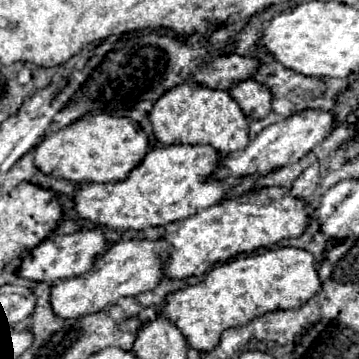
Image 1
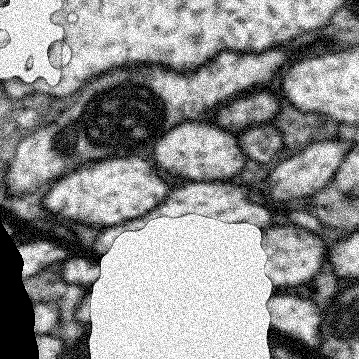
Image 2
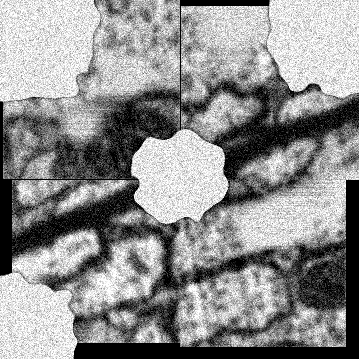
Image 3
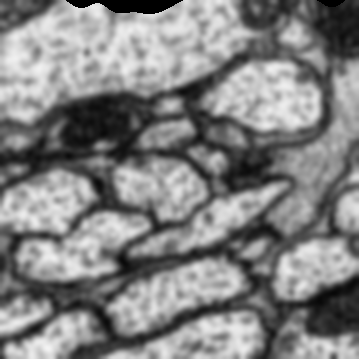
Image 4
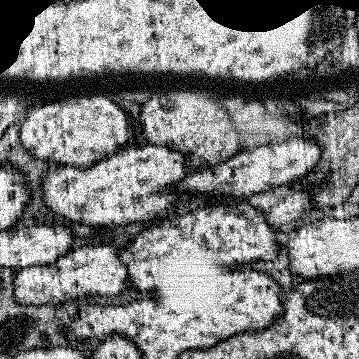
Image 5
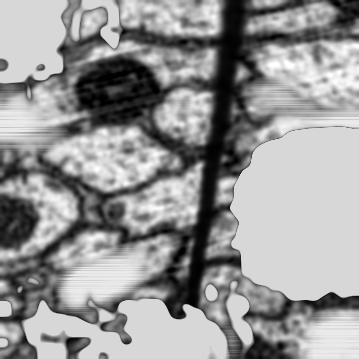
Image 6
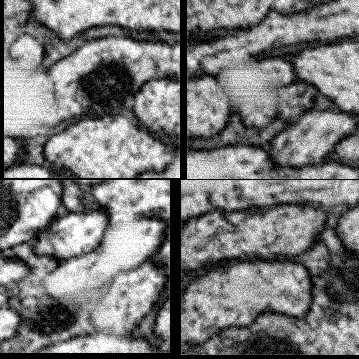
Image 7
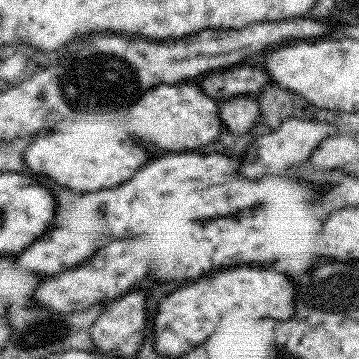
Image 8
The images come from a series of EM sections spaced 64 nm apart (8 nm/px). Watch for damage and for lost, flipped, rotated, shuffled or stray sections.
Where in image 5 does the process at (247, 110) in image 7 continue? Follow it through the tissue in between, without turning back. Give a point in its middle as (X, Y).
(248, 115)

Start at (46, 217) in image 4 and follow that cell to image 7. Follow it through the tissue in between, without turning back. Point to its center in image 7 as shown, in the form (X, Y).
(106, 152)

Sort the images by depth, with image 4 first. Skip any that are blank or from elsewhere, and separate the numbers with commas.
4, 5, 1, 3, 2, 8, 6, 7

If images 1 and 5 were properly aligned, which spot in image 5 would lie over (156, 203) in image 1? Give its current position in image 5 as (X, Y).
(139, 200)

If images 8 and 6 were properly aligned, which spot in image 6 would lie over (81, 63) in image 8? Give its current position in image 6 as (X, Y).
(95, 65)

